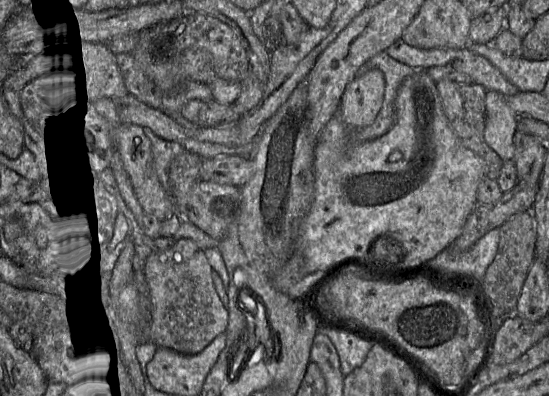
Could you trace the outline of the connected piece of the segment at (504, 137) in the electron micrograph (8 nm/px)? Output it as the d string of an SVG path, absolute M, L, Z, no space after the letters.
M487 90L485 107L485 141L504 161L513 160L517 117L508 106L506 96L495 90Z

